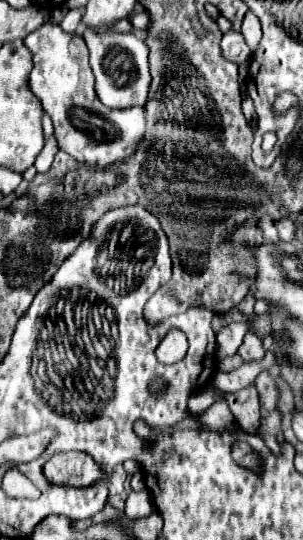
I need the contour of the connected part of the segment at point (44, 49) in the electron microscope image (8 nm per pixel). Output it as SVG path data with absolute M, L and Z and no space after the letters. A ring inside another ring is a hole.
M44 24L36 32L24 38L24 44L34 56L34 70L30 74L30 90L40 98L44 112L54 122L54 136L58 138L60 150L68 152L78 162L90 166L112 166L132 156L142 142L146 130L144 108L112 110L100 104L94 92L94 76L88 64L88 48L78 32L66 32L56 24ZM100 122L100 126L96 124ZM108 122L114 130L114 140L108 140ZM102 130L106 138L96 138L94 132Z

